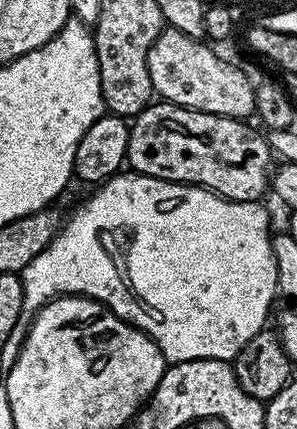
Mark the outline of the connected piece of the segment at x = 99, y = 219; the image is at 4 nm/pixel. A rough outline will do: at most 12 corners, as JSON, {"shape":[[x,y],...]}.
{"shape":[[121,171],[19,273],[166,359],[235,360],[278,297],[263,204]]}

